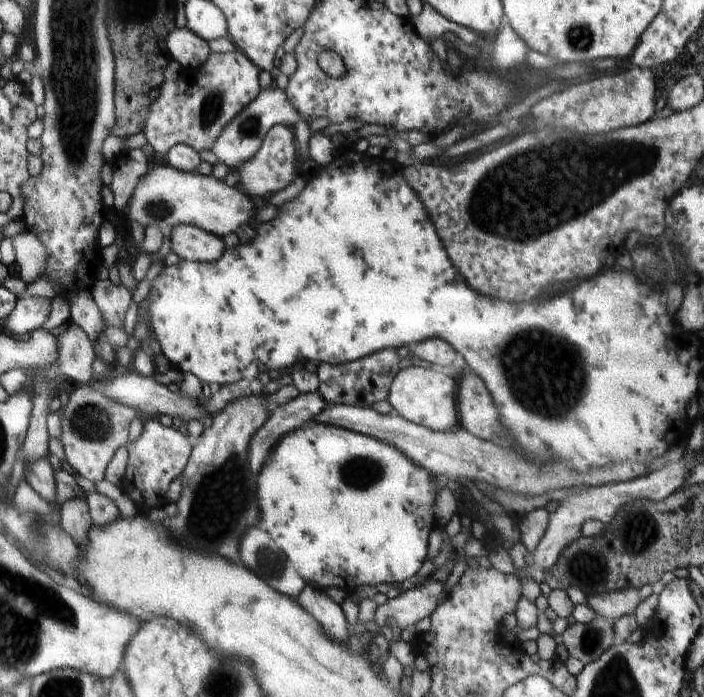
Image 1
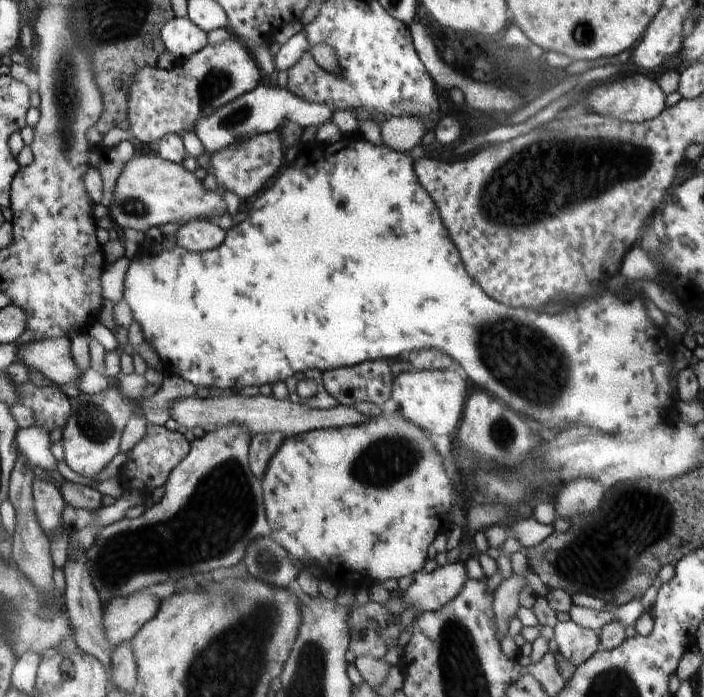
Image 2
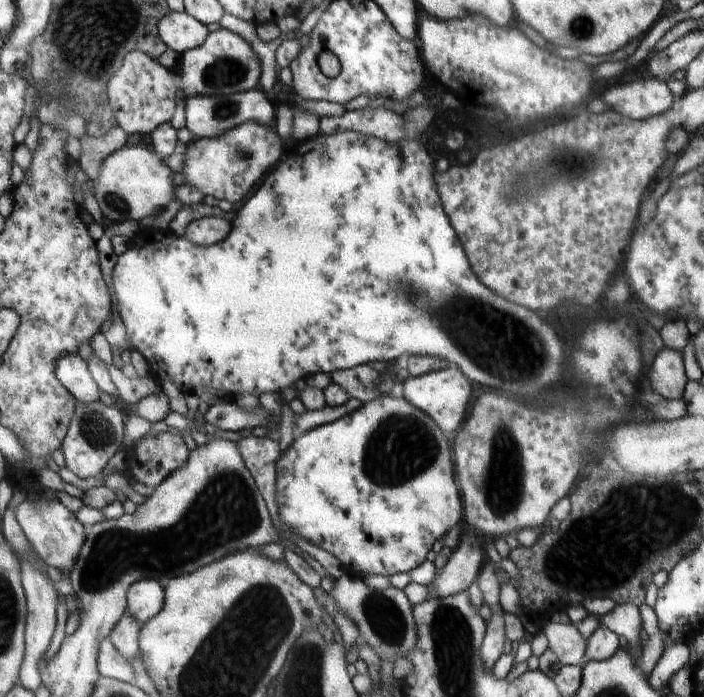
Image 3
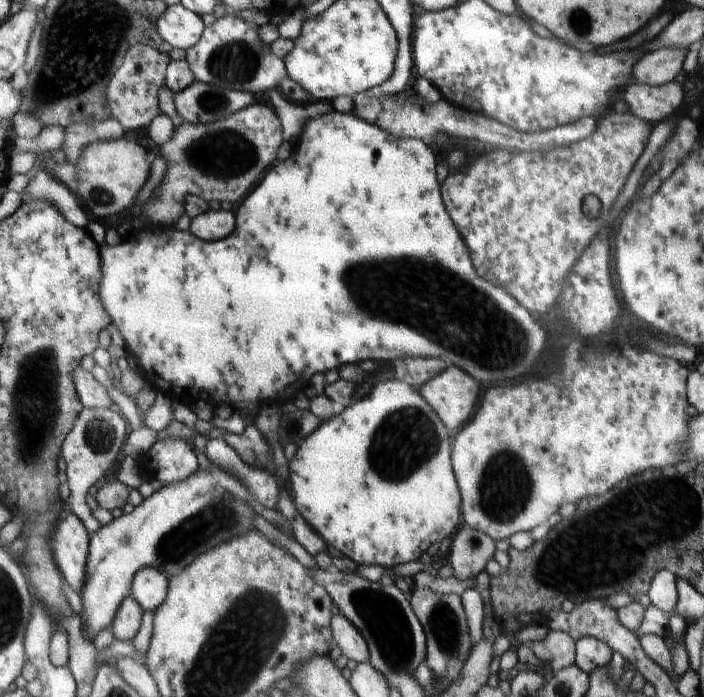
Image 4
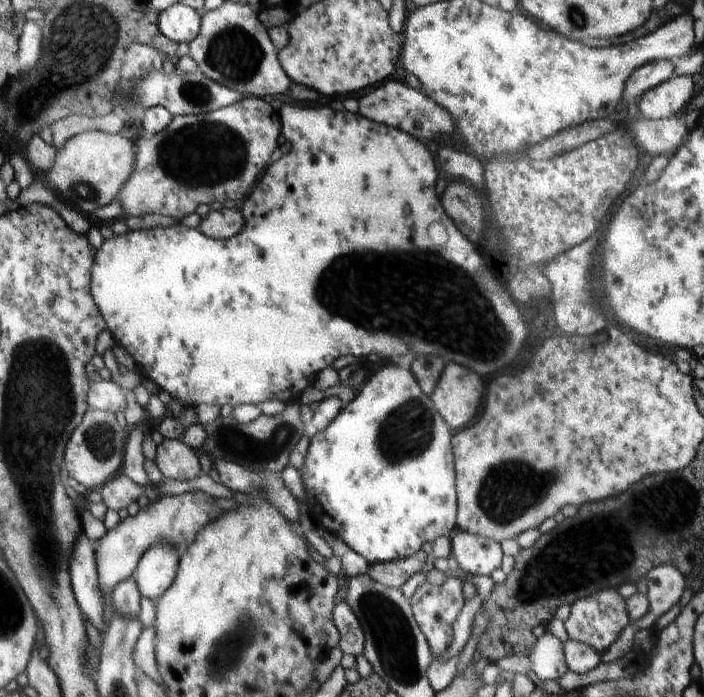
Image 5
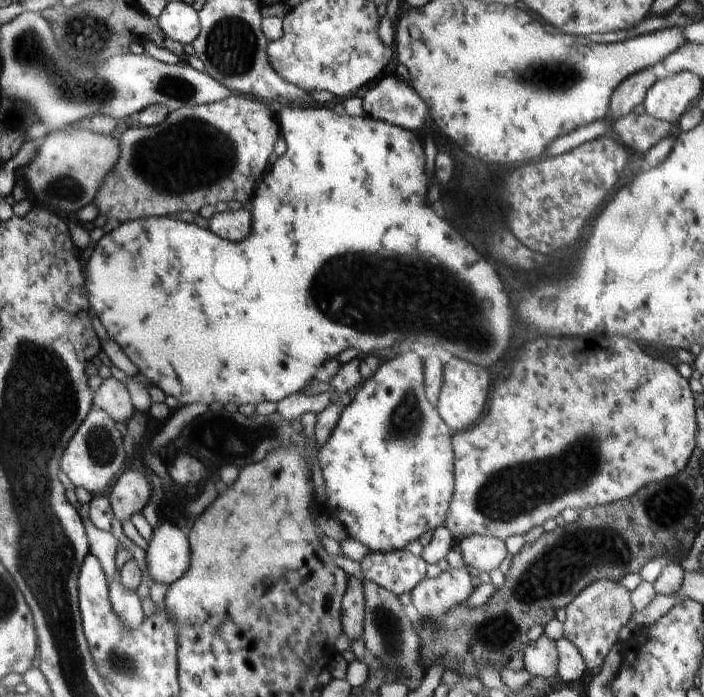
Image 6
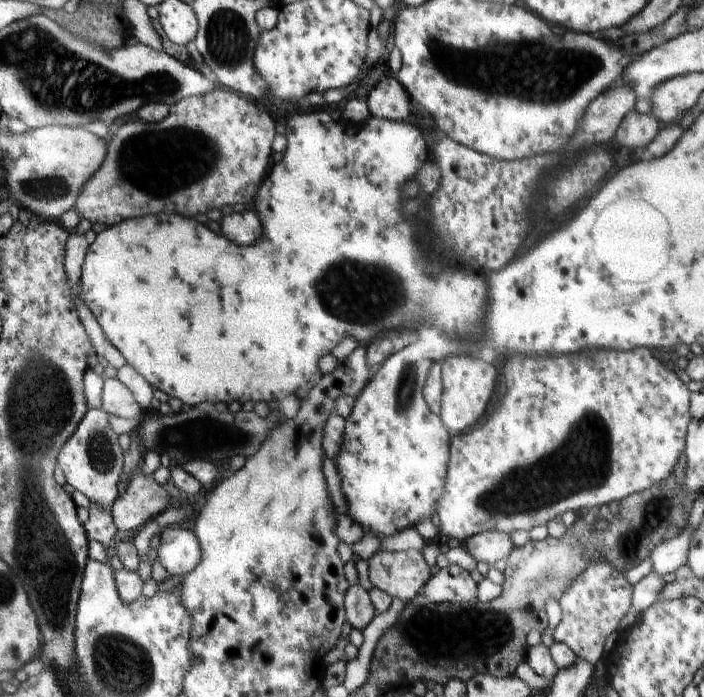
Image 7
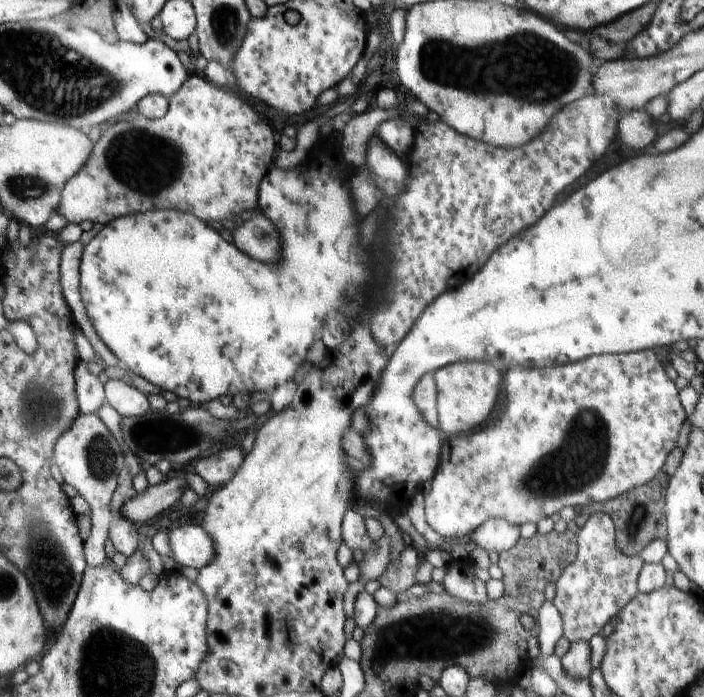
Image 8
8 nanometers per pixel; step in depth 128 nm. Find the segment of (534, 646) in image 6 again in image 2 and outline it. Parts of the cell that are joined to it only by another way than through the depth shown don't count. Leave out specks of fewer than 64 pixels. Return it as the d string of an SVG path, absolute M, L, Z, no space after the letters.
M572 620L558 621L553 629L561 662L577 667L600 649L600 631L582 628Z

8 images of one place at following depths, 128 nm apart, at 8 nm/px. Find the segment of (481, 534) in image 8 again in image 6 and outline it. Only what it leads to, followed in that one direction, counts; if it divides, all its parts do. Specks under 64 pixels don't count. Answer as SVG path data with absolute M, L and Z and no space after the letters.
M466 536L457 545L465 564L470 568L476 568L478 572L489 573L490 570L498 568L508 554L504 540L493 536Z

